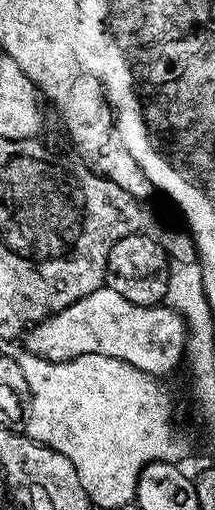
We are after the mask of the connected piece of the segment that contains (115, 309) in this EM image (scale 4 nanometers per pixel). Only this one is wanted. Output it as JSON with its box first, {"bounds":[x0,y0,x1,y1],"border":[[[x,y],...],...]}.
{"bounds":[22,286,184,378],"border":[[[107,286],[86,294],[78,302],[66,306],[58,314],[48,316],[41,324],[29,328],[22,337],[23,351],[43,360],[73,360],[82,354],[106,354],[106,358],[116,358],[142,370],[148,376],[164,378],[167,372],[181,367],[184,360],[184,320],[167,306],[138,306],[122,296],[117,289]]]}

